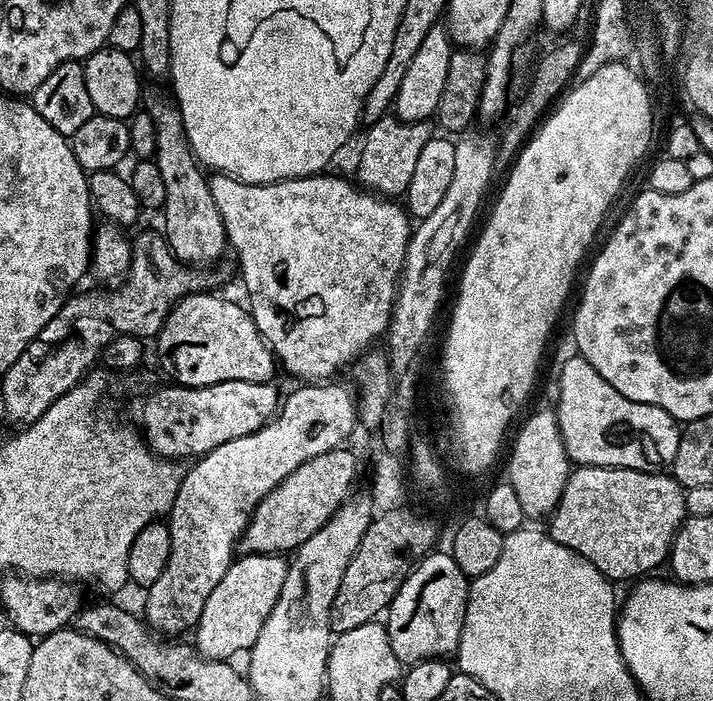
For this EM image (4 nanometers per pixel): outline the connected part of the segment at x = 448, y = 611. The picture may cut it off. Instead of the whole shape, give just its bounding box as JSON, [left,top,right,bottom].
[386,550,469,666]

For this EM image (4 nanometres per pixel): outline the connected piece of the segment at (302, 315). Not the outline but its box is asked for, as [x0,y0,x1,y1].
[208,171,414,382]

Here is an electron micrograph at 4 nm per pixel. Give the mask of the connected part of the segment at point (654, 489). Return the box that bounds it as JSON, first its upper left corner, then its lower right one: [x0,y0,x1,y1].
[550,466,686,582]

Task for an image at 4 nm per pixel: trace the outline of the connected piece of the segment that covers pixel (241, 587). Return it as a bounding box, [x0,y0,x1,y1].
[194,554,289,661]

